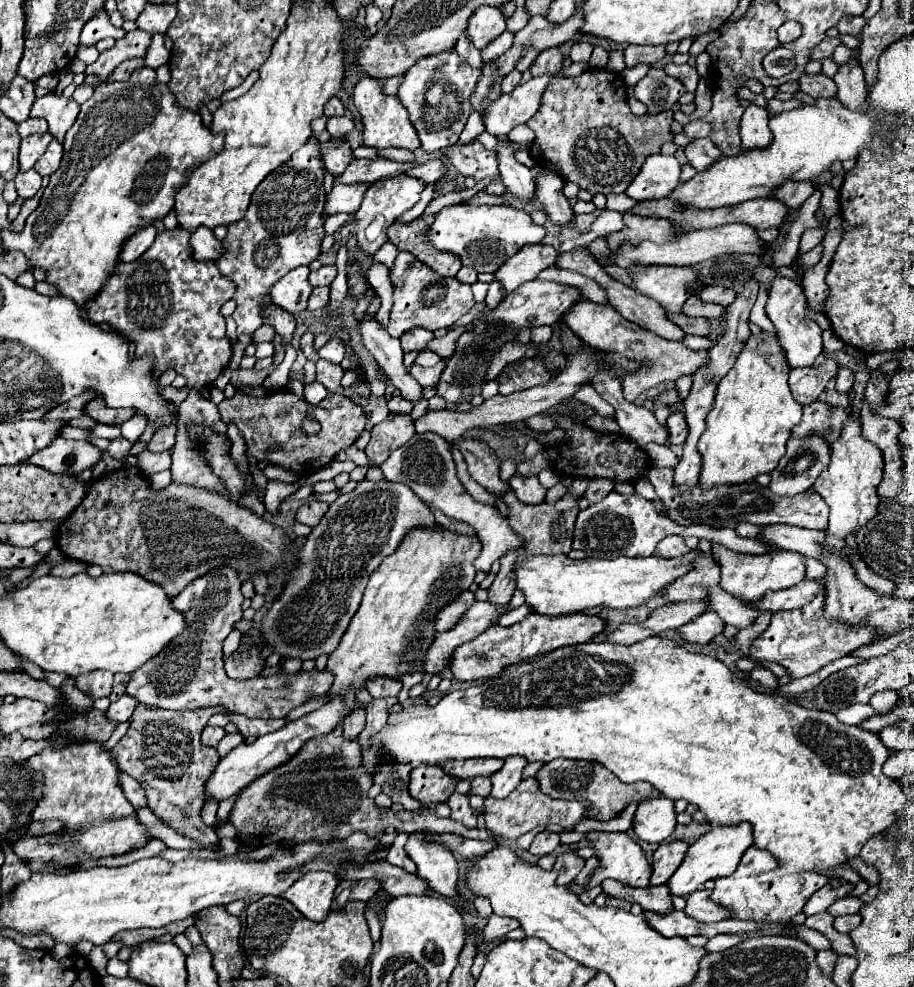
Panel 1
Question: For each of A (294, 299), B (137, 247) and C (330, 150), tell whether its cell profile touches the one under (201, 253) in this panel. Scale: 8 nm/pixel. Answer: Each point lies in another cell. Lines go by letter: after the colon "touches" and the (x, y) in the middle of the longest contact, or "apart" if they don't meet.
A: apart
B: apart
C: apart

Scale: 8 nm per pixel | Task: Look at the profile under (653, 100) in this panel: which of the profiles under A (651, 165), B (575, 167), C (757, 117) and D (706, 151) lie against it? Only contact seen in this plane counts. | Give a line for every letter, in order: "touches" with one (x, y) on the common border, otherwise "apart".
A: apart
B: touches (659, 113)
C: apart
D: apart

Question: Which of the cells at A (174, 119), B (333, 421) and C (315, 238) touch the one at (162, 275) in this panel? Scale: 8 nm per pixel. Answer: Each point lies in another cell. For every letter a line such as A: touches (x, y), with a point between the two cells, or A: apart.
A: touches (101, 285)
B: touches (221, 415)
C: touches (226, 277)

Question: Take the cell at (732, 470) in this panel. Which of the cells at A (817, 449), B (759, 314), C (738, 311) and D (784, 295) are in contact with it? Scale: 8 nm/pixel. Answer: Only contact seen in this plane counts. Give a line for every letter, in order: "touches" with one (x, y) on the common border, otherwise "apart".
A: touches (781, 456)
B: touches (768, 333)
C: touches (735, 361)
D: touches (783, 350)

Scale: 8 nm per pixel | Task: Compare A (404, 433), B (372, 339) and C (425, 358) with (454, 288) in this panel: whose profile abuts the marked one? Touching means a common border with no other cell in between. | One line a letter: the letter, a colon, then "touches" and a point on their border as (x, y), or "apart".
A: apart
B: touches (391, 335)
C: apart

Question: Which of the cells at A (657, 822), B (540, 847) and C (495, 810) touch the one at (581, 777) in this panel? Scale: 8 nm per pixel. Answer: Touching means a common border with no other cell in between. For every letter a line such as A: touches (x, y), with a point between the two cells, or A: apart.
A: touches (649, 797)
B: apart
C: touches (560, 798)

